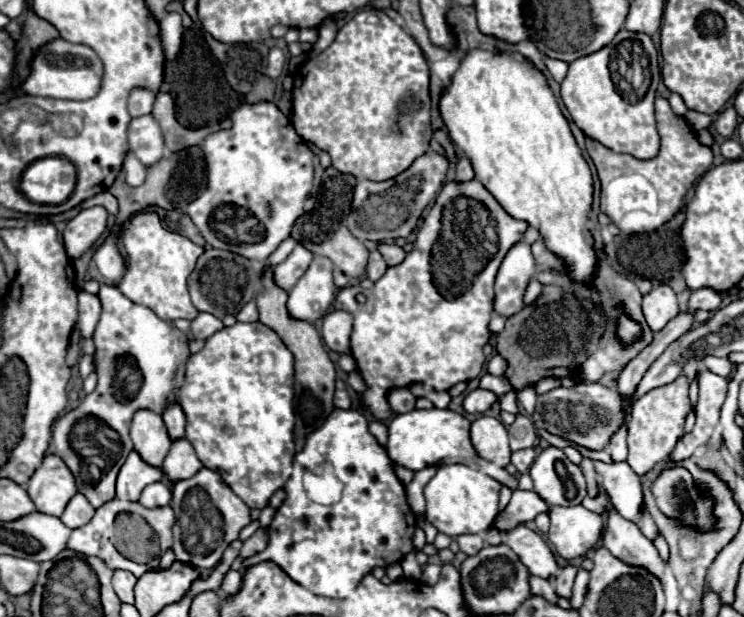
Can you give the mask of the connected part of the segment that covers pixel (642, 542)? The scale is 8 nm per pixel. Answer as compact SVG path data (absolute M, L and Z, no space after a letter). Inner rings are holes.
M609 511L607 529L601 543L611 551L613 557L621 559L627 565L643 567L659 581L663 581L665 561L657 553L655 545L643 537L643 533L639 533L639 527L635 523L619 517L617 511Z

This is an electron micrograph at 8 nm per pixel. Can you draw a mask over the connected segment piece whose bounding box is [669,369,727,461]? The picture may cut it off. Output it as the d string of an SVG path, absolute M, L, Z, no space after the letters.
M699 369L699 401L697 401L697 423L689 435L683 435L671 451L671 461L683 461L693 455L695 447L705 443L715 425L719 423L719 409L727 397L727 379Z

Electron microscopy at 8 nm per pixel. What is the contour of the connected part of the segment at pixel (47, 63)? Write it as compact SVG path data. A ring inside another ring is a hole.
M55 39L47 43L35 55L31 63L31 75L23 83L23 93L41 95L41 97L55 97L55 99L91 99L99 93L103 77L103 63L91 47L75 45L63 39Z

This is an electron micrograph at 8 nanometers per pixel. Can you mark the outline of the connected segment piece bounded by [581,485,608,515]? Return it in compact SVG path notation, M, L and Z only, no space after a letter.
M599 485L599 495L595 498L586 497L583 499L581 503L585 508L589 509L590 511L593 511L597 514L603 515L607 512L607 495L605 494L605 491L601 489L601 485Z

